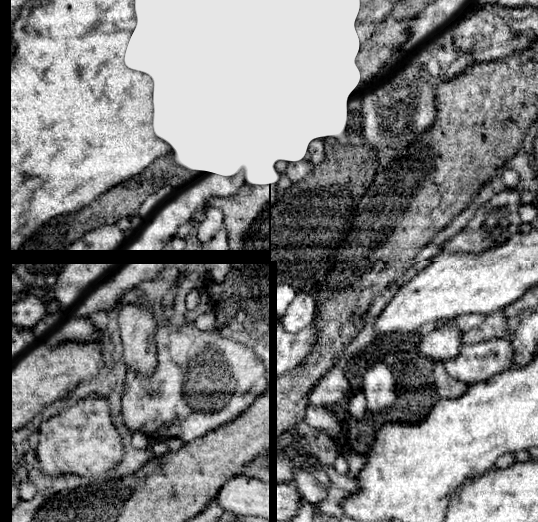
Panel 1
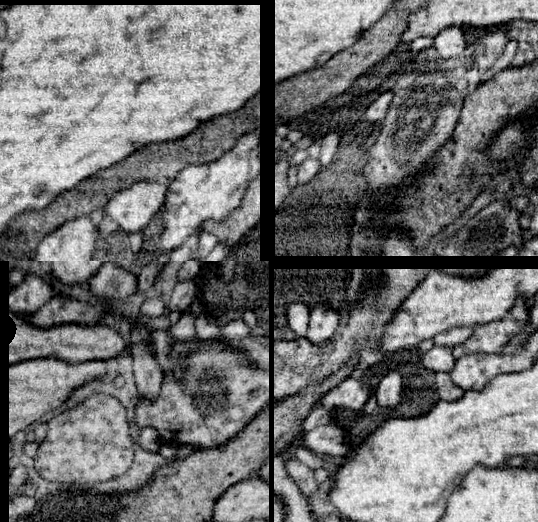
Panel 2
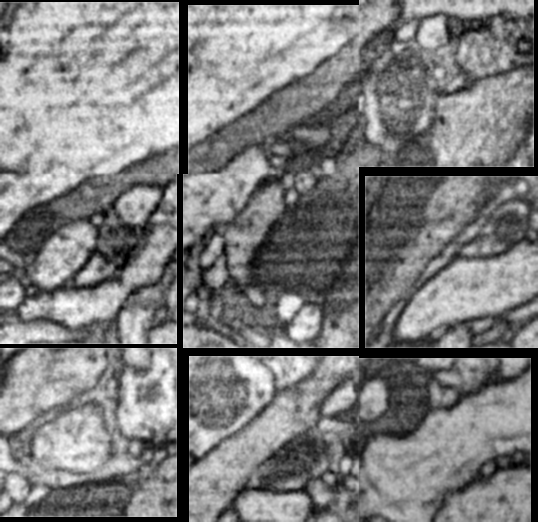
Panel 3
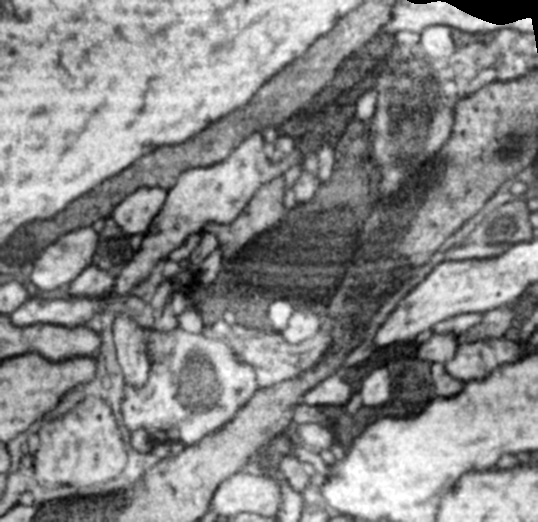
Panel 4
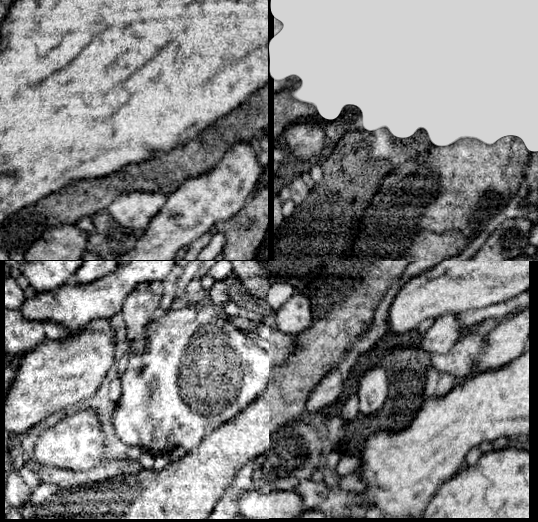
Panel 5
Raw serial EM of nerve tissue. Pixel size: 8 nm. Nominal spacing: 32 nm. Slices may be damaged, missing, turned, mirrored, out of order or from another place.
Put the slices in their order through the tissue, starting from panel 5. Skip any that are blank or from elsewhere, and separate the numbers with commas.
5, 3, 1, 4, 2

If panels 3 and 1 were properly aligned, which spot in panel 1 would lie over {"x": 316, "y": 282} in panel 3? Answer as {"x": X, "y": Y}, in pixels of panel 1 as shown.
{"x": 310, "y": 272}

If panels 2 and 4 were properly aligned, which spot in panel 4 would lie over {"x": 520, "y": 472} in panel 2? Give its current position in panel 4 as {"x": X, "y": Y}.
{"x": 516, "y": 473}

